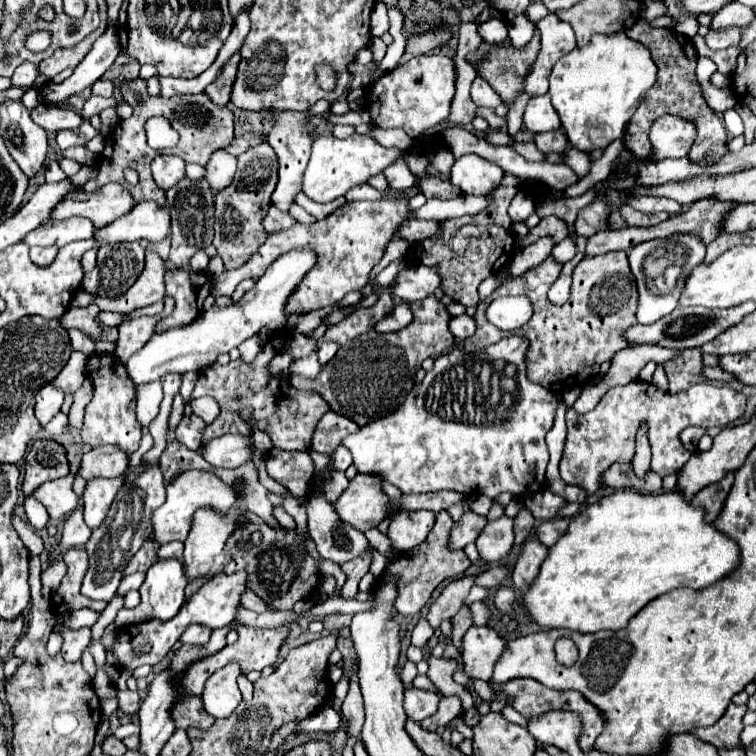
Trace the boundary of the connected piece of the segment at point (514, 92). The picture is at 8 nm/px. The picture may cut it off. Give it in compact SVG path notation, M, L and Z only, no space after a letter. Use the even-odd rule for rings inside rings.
M536 31L534 39L522 51L516 51L514 47L494 49L480 63L480 75L496 89L506 107L512 107L514 101L524 93L524 79L530 73L538 51L540 35Z

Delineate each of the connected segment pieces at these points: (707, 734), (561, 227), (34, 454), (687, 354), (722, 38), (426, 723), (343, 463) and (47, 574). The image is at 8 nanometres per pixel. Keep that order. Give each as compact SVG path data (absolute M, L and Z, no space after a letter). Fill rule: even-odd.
M730 703L724 717L720 717L720 721L716 721L712 727L694 729L694 735L698 735L702 741L708 741L708 743L712 743L716 747L744 749L744 745L740 741L740 733L742 733L742 727L744 727L742 725L744 713L746 713L746 707Z
M554 215L544 217L534 229L530 229L530 235L528 235L522 243L524 243L524 245L530 245L530 243L538 241L538 239L544 237L544 235L552 235L554 241L560 243L564 237L568 237L568 225L566 225L562 219L554 217Z
M34 441L24 461L26 461L26 477L22 483L22 491L28 497L42 483L68 475L66 451L56 441Z
M688 349L682 351L678 357L664 363L664 371L670 383L670 393L678 393L688 389L694 383L704 383L706 377L702 375L702 351L700 349Z
M730 27L730 29L710 29L706 35L706 45L714 51L718 49L728 49L728 47L738 47L742 39L742 29L740 27Z
M456 695L442 697L438 711L436 711L432 717L424 719L424 721L422 721L422 727L428 729L428 731L440 731L440 729L446 727L454 717L458 717L460 711L462 711L462 707L460 707L460 697L456 697Z
M338 445L336 451L334 451L334 455L332 455L332 463L334 463L336 469L346 471L352 465L352 453L344 445Z
M58 559L46 571L42 571L42 583L44 583L42 593L44 593L44 597L50 597L52 595L52 589L56 589L60 585L60 581L62 581L64 575L66 575L66 565L64 565L62 559Z

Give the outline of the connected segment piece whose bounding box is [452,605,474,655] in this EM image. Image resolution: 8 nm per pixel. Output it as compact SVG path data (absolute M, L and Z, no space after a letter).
M464 605L464 607L460 609L460 613L452 619L452 625L454 625L454 631L452 631L452 643L454 643L456 651L458 651L458 655L462 655L462 635L474 625L472 613L470 613L470 607L468 607L468 605Z

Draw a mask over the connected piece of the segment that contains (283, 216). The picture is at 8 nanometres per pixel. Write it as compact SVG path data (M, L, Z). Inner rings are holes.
M272 205L270 211L268 211L268 215L264 217L262 225L264 225L266 233L272 235L272 233L278 233L278 231L284 231L284 229L296 225L296 221L290 217L290 213L284 213L284 211L280 211L280 209L276 209L276 207Z

